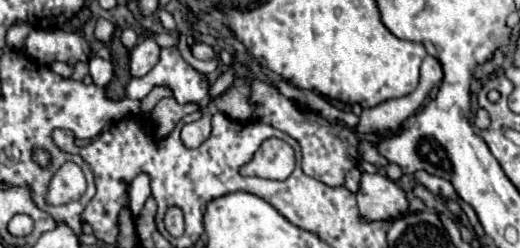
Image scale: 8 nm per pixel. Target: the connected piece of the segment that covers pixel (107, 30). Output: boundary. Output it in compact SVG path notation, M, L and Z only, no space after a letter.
M98 19L94 33L96 33L96 37L100 41L110 41L112 39L112 33L114 33L114 25L108 19Z

